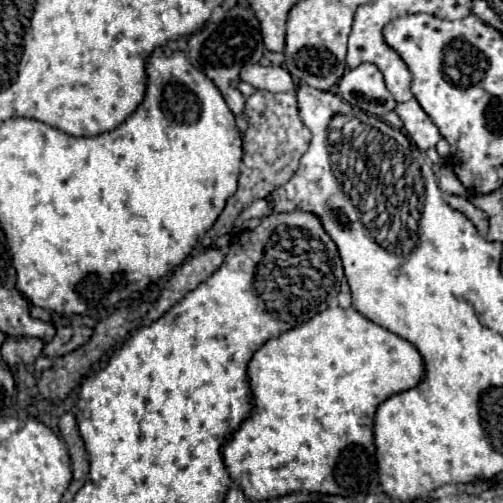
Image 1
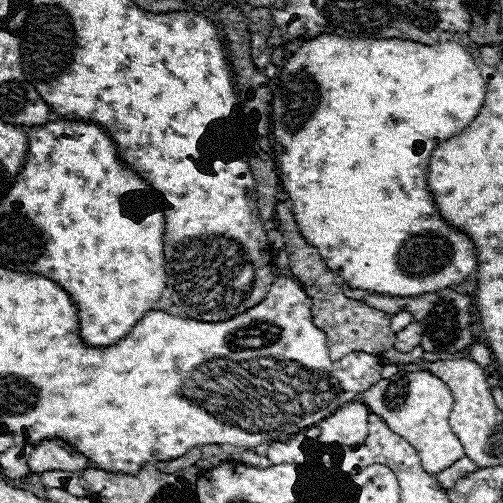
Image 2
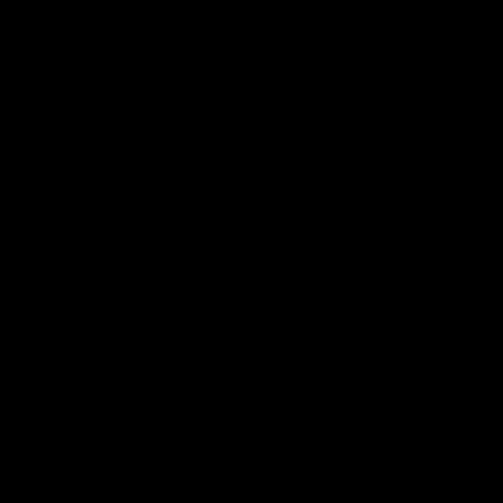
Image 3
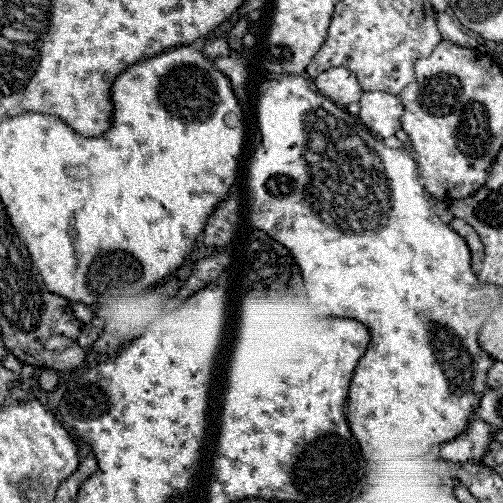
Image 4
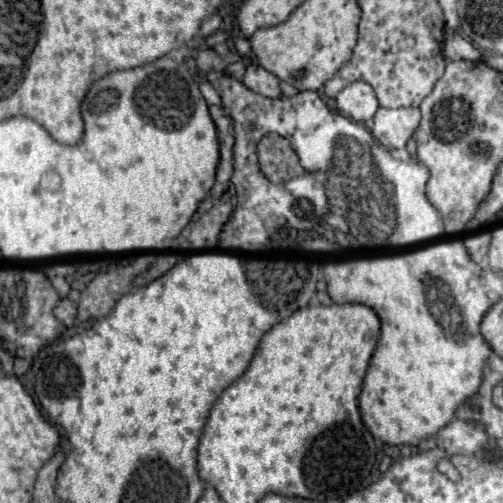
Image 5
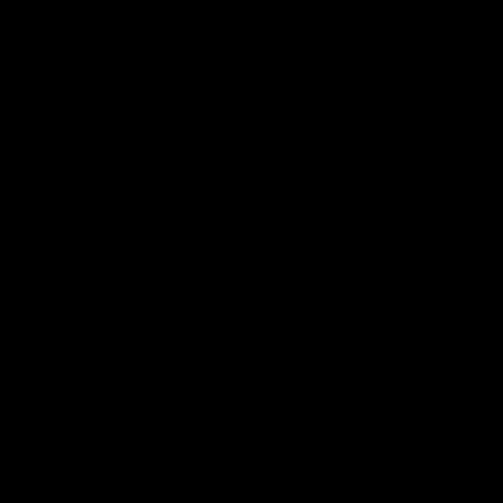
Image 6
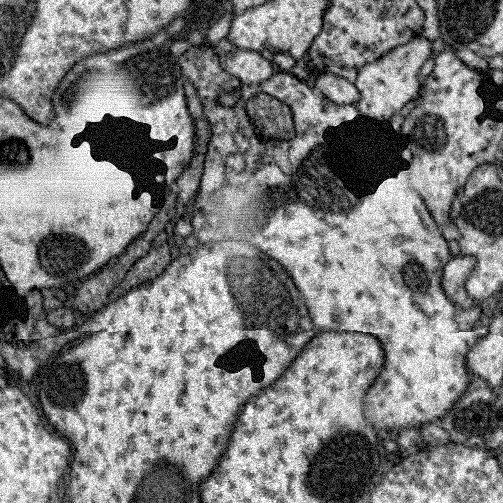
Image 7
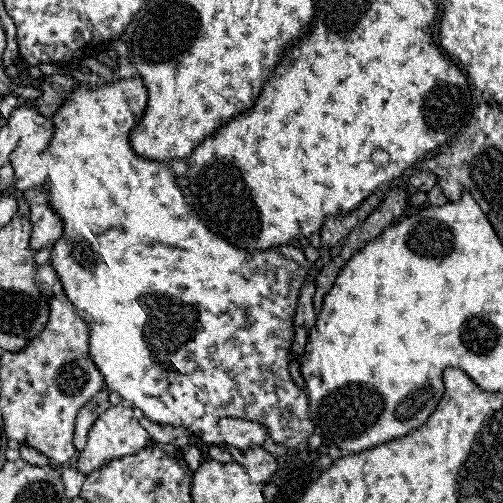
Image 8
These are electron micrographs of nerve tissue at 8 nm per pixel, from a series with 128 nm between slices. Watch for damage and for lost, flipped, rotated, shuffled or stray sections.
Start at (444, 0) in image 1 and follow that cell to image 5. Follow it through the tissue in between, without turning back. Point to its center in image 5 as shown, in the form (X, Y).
(401, 47)

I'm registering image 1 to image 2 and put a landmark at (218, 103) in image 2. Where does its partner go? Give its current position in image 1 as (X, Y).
(135, 350)

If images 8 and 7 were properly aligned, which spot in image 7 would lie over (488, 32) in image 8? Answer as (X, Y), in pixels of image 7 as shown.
(15, 455)

